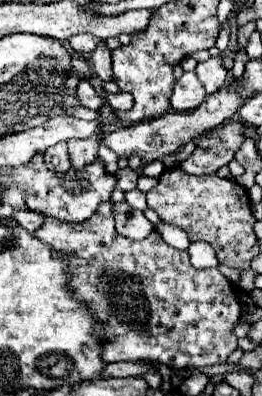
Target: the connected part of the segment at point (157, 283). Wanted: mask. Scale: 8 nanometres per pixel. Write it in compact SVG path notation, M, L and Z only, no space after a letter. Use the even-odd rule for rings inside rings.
M102 203L102 205L98 207L98 211L96 211L90 219L86 219L86 221L82 221L82 223L76 223L76 225L68 225L68 223L62 223L62 221L54 219L54 217L46 217L42 229L38 229L34 235L38 235L38 239L40 239L42 243L52 245L56 253L66 253L66 251L70 253L70 251L74 251L74 255L86 259L86 267L78 269L78 271L74 273L74 277L72 277L72 289L74 289L74 297L78 297L80 301L86 301L86 303L90 305L94 317L98 317L100 321L108 323L108 327L106 327L104 333L102 333L102 337L104 337L104 341L106 341L106 349L102 351L102 359L104 359L106 363L116 363L116 361L144 361L144 359L150 359L150 361L164 363L164 365L168 365L170 369L188 369L188 367L206 367L206 365L226 363L228 355L230 355L232 351L238 349L238 337L234 335L234 325L242 319L242 305L240 305L240 301L238 301L238 291L236 291L236 287L234 287L218 269L194 269L194 267L190 265L188 251L178 251L178 249L166 245L164 239L162 239L156 231L152 231L150 237L146 237L146 239L142 239L142 241L130 241L130 239L122 237L122 235L114 229L112 203Z

